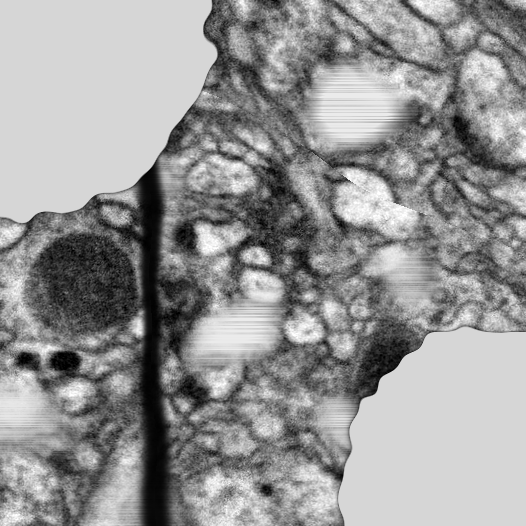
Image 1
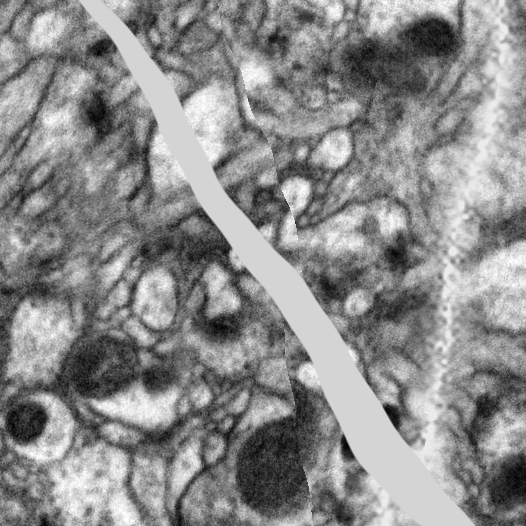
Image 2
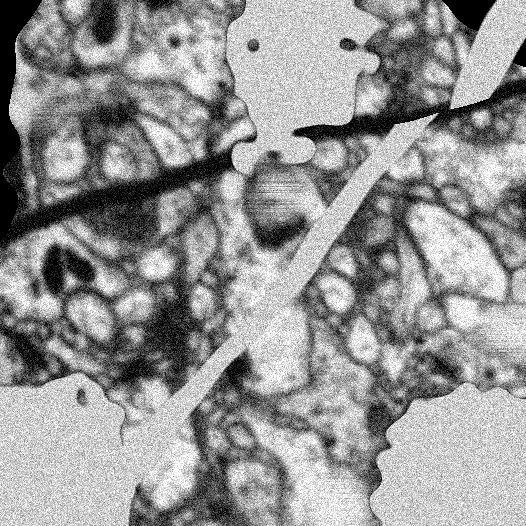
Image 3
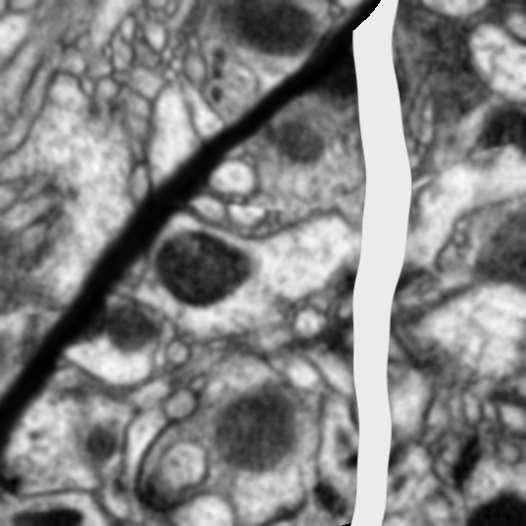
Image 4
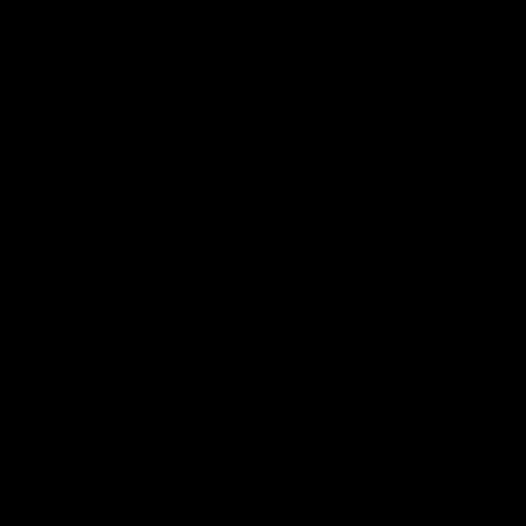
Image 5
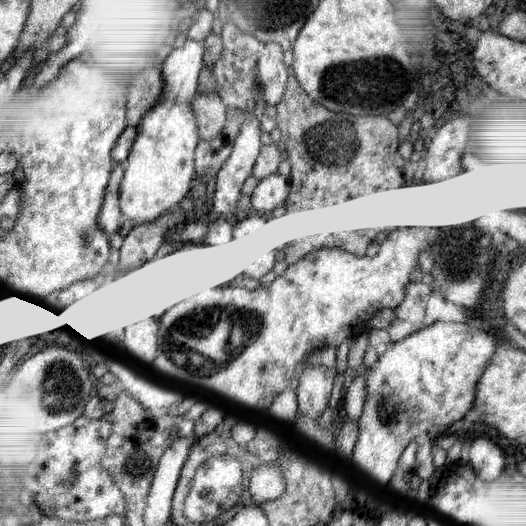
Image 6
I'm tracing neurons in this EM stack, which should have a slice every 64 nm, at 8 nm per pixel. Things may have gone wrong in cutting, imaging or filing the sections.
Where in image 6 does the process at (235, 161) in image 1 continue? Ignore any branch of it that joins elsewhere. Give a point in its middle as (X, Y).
(140, 331)

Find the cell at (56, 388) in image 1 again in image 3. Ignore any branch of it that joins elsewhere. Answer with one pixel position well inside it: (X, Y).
(92, 315)

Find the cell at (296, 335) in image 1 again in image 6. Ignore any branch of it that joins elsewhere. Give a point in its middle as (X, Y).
(273, 191)

